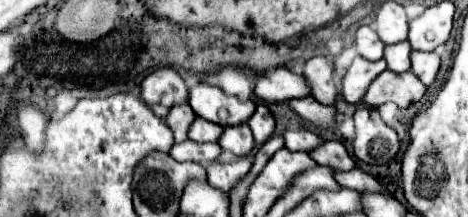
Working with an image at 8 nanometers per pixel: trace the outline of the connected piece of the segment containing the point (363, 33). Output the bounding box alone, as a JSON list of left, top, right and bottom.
[356,26,384,60]

